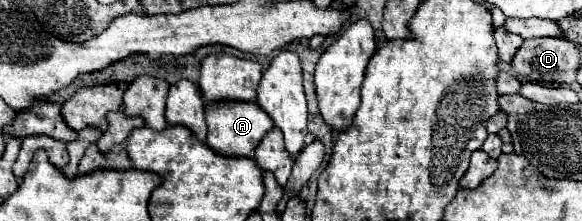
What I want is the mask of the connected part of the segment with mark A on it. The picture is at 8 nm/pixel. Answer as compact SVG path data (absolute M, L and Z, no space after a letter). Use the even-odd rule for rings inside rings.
M219 101L205 107L205 119L207 119L207 139L205 143L213 147L217 153L225 155L253 155L253 149L259 145L263 135L273 127L271 117L257 107L257 103L241 103L241 101Z

